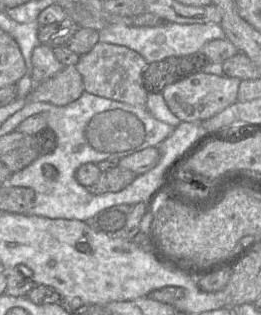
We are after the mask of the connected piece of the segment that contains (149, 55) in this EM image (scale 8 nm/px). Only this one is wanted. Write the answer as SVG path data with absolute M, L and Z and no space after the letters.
M163 22L160 25L152 27L109 23L106 28L98 32L99 42L128 47L139 53L148 64L161 61L167 57L185 56L199 52L207 42L226 38L223 28L217 23L179 24Z

